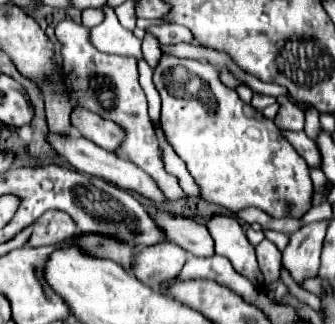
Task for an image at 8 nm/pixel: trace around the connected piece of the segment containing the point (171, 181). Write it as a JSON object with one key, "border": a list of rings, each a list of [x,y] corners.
{"border":[[[71,20],[59,22],[55,28],[55,36],[61,42],[61,56],[65,60],[65,66],[73,72],[73,76],[77,76],[77,88],[81,88],[81,104],[85,104],[87,110],[97,112],[99,116],[105,116],[125,128],[127,138],[125,138],[125,144],[121,144],[121,148],[117,150],[117,154],[127,156],[143,172],[153,176],[153,180],[157,180],[159,188],[165,192],[169,200],[185,198],[185,192],[181,190],[177,176],[165,170],[159,140],[147,116],[145,92],[139,86],[137,60],[127,58],[127,56],[113,56],[113,54],[97,52],[97,48],[89,44],[89,30],[85,26],[73,24]]]}

